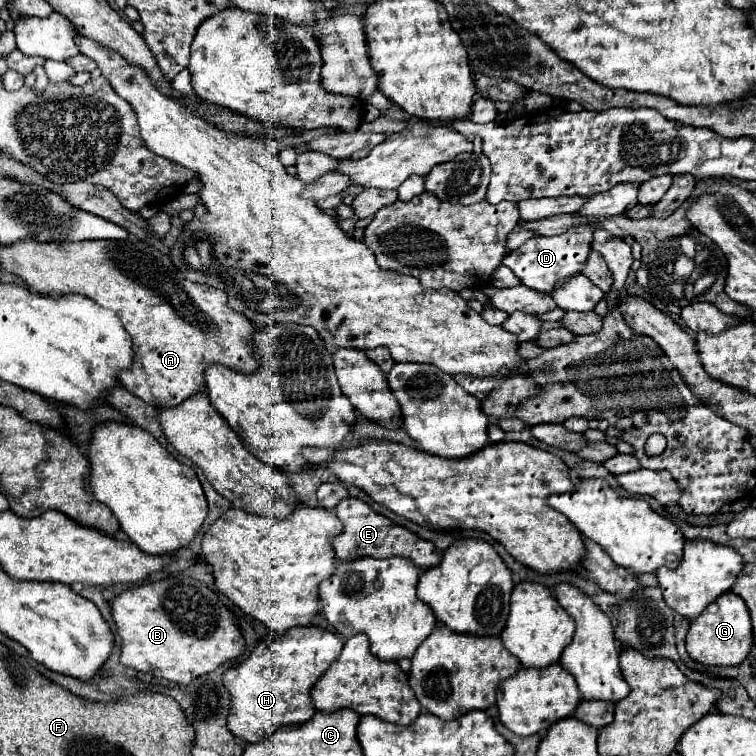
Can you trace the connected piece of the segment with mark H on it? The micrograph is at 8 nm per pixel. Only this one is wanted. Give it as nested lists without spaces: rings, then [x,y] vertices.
[[[316,626],[292,628],[282,636],[260,640],[244,662],[224,672],[224,686],[230,692],[228,730],[236,738],[254,744],[272,738],[278,728],[308,722],[316,714],[310,690],[340,656],[342,648],[344,638]]]

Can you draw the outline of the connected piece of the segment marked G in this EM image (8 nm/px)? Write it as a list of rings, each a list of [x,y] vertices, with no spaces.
[[[732,592],[718,598],[718,602],[712,602],[702,612],[702,616],[690,624],[686,638],[688,654],[704,666],[740,666],[748,658],[752,646],[754,646],[754,636],[752,636],[752,622],[746,610],[746,602],[742,602],[742,598],[738,598]]]

